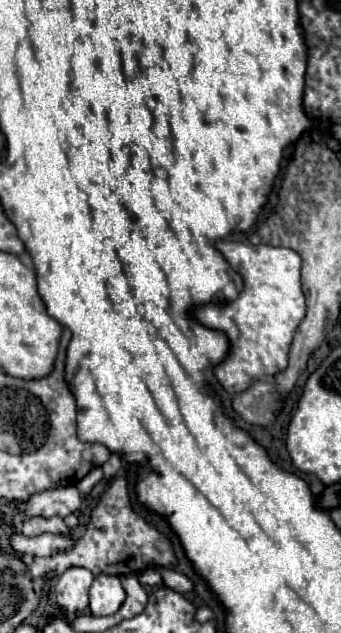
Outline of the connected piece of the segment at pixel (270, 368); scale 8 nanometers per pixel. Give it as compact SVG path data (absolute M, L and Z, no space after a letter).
M222 240L216 248L230 266L244 278L244 290L238 300L228 304L206 304L194 312L200 324L220 330L230 340L230 356L214 368L224 390L244 392L264 376L276 376L288 368L288 350L298 324L306 316L306 298L300 286L300 256L292 248L274 248L268 244L248 244Z

